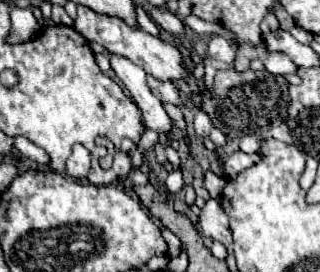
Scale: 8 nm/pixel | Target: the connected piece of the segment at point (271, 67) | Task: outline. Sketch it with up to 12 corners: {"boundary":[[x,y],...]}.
{"boundary":[[269,54],[265,70],[293,74],[297,66],[285,54]]}

